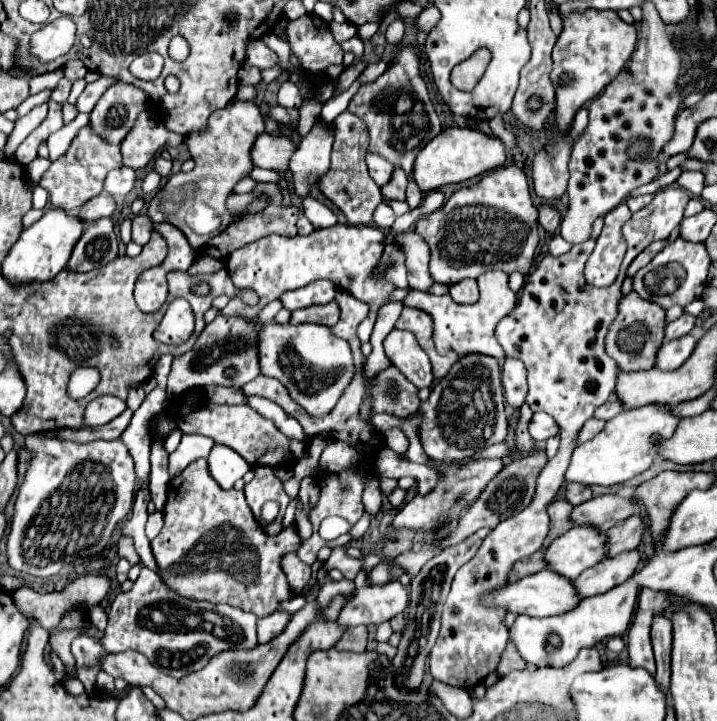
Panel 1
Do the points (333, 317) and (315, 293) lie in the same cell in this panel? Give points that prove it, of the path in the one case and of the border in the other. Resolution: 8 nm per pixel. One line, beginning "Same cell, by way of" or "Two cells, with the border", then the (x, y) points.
Two cells, with the border (291, 312), (296, 311), (297, 309), (304, 309), (308, 306), (326, 305), (332, 303), (334, 300)

